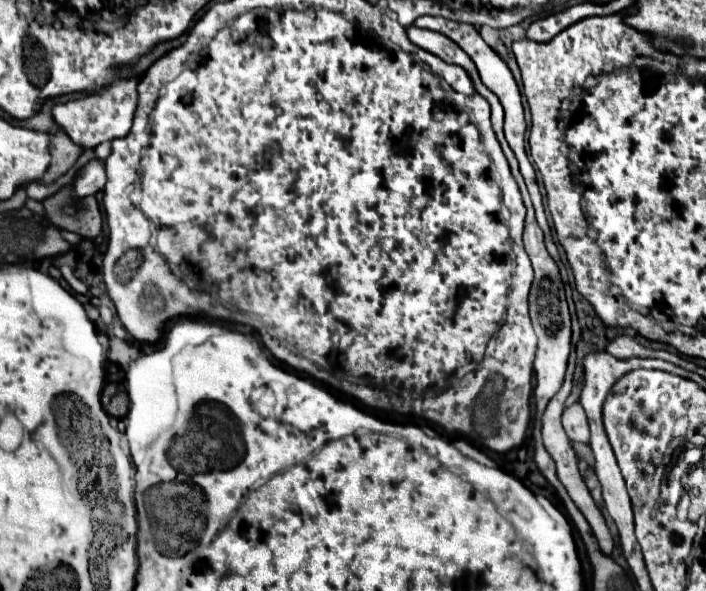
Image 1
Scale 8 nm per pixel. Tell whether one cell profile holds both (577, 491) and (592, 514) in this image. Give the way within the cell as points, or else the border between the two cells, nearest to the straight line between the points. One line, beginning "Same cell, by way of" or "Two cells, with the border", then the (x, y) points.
Same cell, by way of (585, 503)

